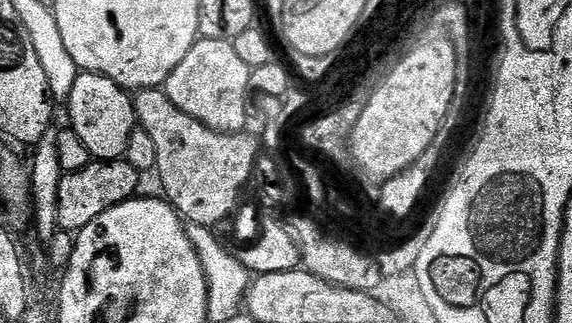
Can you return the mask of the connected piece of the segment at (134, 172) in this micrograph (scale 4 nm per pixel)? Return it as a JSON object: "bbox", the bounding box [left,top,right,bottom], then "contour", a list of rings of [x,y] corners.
{"bbox":[59,160,143,232],"contour":[[[91,160],[84,168],[80,168],[80,172],[63,173],[59,182],[59,227],[63,231],[77,232],[92,224],[92,220],[108,212],[108,208],[135,197],[139,193],[141,177],[143,178],[143,175],[138,167],[133,166],[128,160],[113,162]]]}

